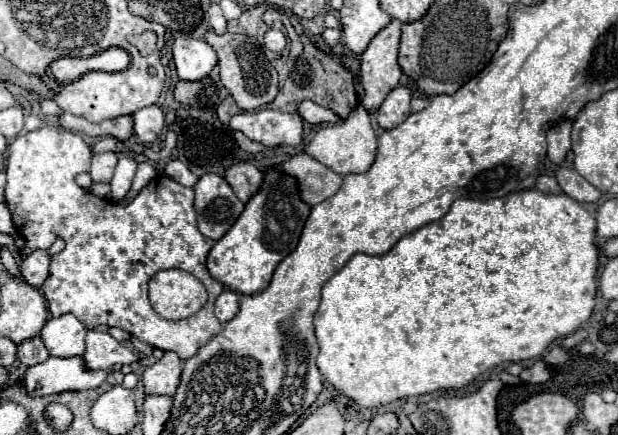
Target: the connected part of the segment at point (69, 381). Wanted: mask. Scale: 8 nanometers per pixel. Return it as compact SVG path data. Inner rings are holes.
M48 357L44 363L28 367L24 375L26 391L32 397L84 391L100 387L106 379L106 371L90 371L82 357Z

